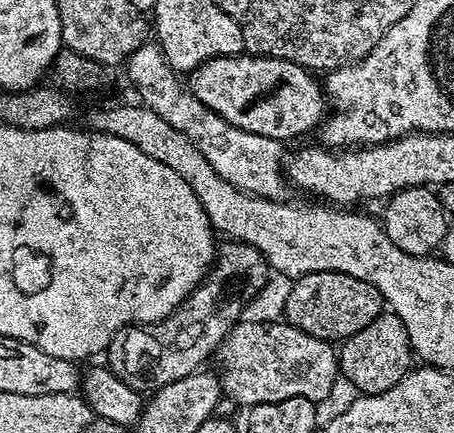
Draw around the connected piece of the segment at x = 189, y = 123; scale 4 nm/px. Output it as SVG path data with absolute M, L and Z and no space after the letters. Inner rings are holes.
M146 42L141 48L134 50L134 54L126 61L127 68L133 86L140 91L139 103L143 104L145 108L154 110L154 114L158 114L158 118L170 122L170 126L174 126L174 130L186 134L186 138L190 138L190 142L194 142L194 146L198 146L198 150L202 150L202 156L210 162L210 166L214 166L214 170L218 170L218 174L222 174L222 178L226 178L236 188L241 188L252 196L261 196L267 200L285 199L286 152L284 156L285 145L281 141L274 138L262 138L262 134L250 134L250 130L242 130L238 126L227 124L222 117L211 112L202 101L196 99L188 91L178 73L168 65L168 59L160 49L159 43Z

